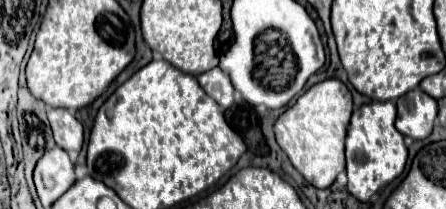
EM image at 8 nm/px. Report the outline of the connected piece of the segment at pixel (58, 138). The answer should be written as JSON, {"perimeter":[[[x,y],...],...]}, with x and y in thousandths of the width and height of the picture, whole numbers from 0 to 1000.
{"perimeter":[[[146,517],[105,526],[105,565],[128,699],[168,746],[186,699],[186,603],[177,574]]]}

